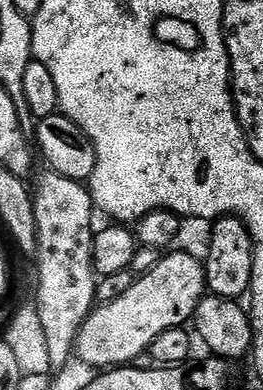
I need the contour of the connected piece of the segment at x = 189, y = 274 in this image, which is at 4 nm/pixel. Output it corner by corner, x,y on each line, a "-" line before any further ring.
171,251
160,256
158,263
149,272
136,276
133,287
129,287
129,291
125,291
125,295
113,299
113,303
105,303
91,310
91,314
88,315
87,321
81,327
79,337
74,344
78,359
80,357
85,364
92,365
95,371
130,366
132,363
138,362
135,360
142,353
144,356
150,350
153,339
157,339
157,335
161,335
161,331
186,326
194,318
196,307
208,292
207,270
204,262
200,258
198,261
193,254
175,252

